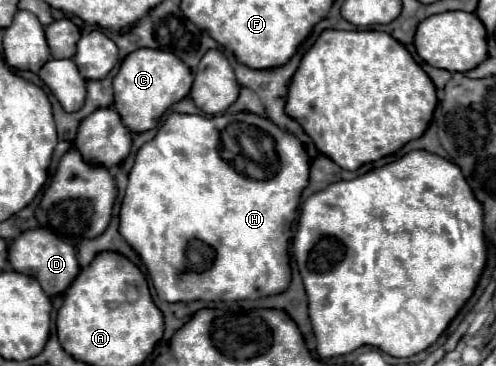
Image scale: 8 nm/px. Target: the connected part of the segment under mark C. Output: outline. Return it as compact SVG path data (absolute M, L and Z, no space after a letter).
M137 49L125 57L119 73L113 79L115 103L113 107L121 115L123 123L133 131L149 131L157 127L161 115L177 101L189 95L193 85L193 73L173 53L161 49Z

